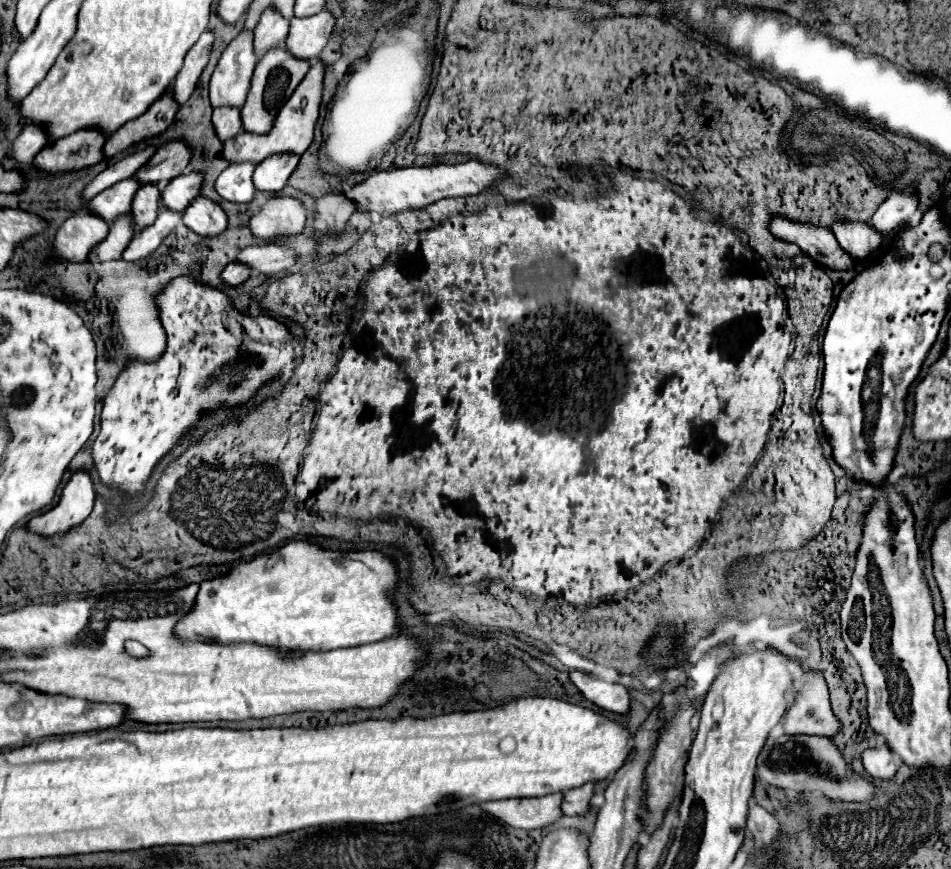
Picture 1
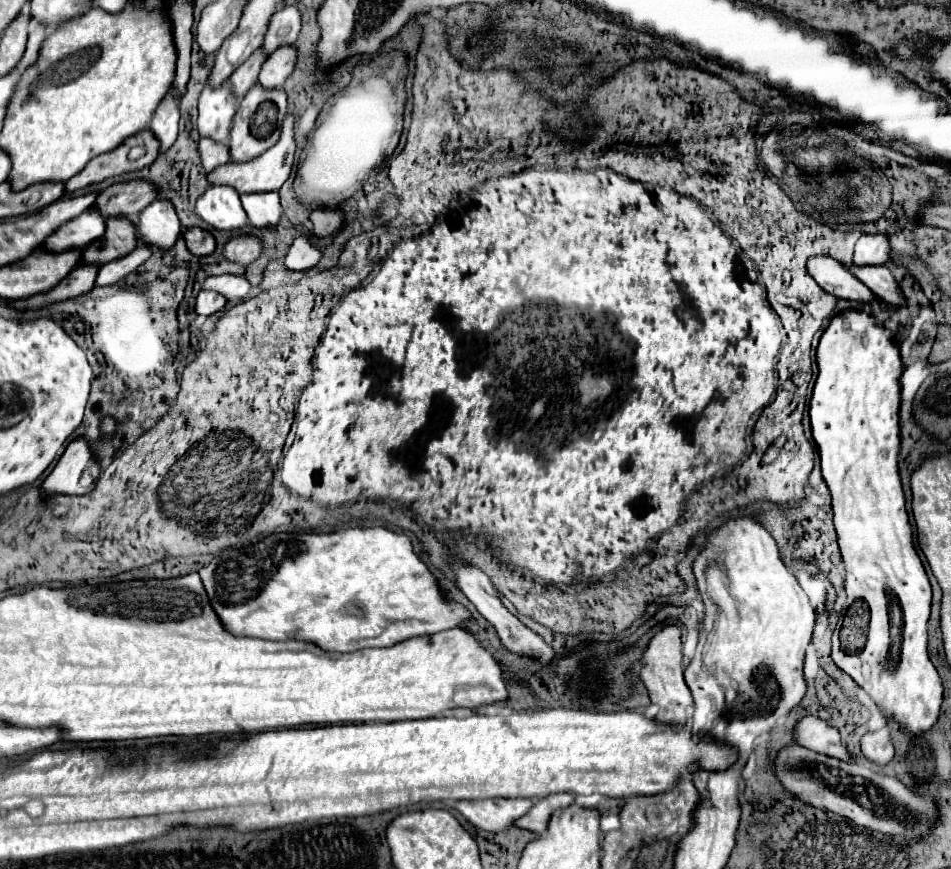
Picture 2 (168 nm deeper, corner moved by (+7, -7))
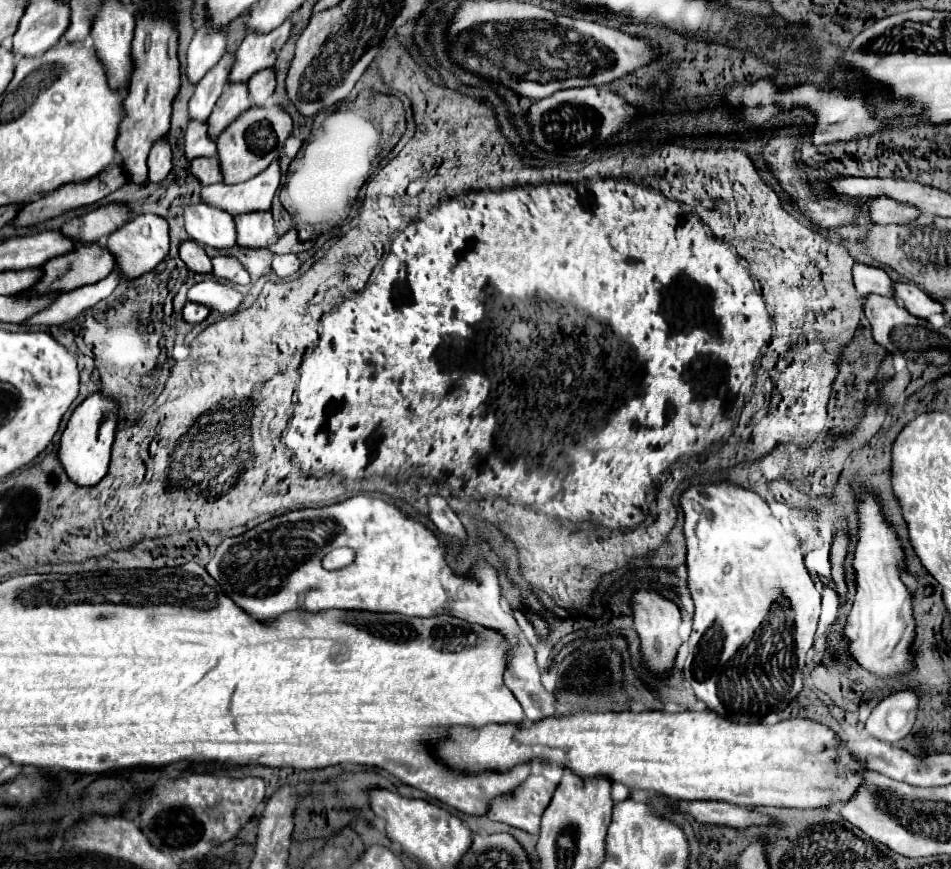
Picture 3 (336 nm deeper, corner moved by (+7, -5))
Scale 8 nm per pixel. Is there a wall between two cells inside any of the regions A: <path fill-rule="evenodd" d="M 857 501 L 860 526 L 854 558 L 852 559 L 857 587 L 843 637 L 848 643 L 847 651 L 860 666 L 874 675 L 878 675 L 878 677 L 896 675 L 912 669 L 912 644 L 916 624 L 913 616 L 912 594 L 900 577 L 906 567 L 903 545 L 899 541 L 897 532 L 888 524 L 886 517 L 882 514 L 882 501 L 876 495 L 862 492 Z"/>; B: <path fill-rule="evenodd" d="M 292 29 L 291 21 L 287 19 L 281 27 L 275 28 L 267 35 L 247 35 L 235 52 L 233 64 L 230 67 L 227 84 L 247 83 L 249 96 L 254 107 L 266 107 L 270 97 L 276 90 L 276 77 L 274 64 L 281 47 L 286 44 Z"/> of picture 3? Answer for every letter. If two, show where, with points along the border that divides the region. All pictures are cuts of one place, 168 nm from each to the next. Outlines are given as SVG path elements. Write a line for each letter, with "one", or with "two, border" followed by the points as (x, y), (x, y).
A: one
B: two, border (273, 68), (268, 67), (258, 71), (247, 83)

